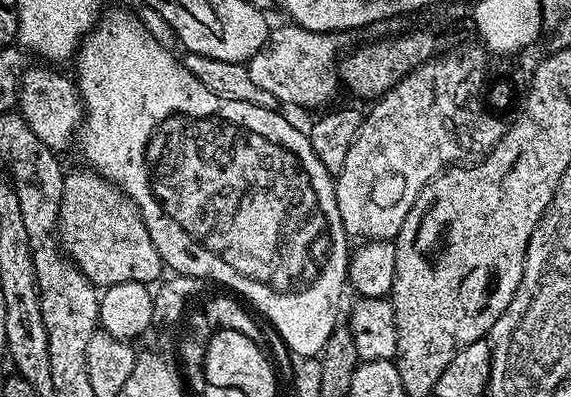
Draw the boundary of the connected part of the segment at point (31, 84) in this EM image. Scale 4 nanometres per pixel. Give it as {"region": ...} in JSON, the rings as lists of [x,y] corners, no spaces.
{"region":[[[28,67],[19,84],[17,110],[29,122],[29,130],[45,142],[57,154],[63,154],[67,147],[74,145],[85,115],[83,97],[79,95],[79,85],[70,75],[50,72],[47,68]]]}

